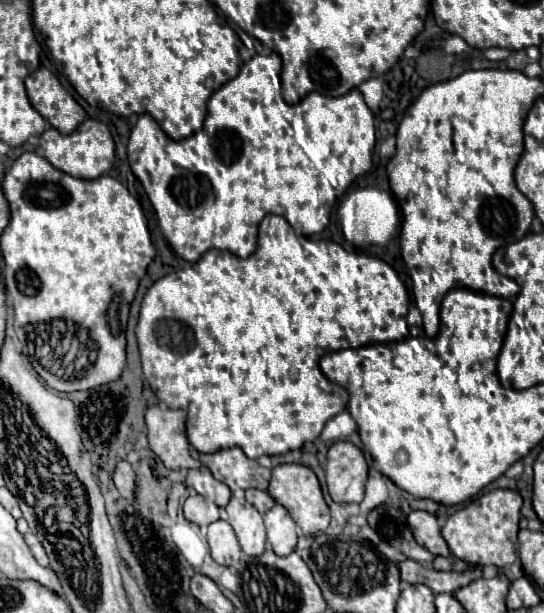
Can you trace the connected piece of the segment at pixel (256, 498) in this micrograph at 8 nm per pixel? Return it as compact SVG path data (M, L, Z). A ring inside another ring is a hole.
M246 489L246 501L250 501L260 513L266 513L276 505L276 501L266 491L260 489Z

